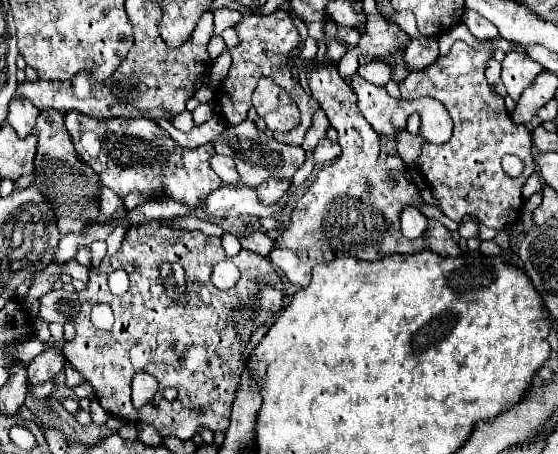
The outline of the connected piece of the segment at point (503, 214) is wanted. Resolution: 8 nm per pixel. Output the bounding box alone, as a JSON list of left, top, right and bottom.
[399,39,537,229]

